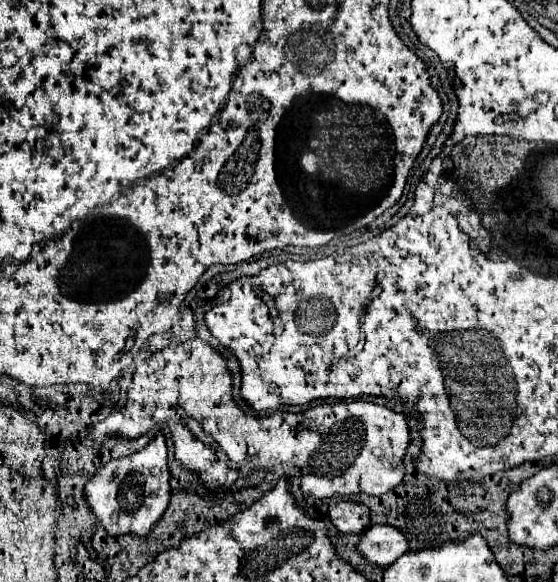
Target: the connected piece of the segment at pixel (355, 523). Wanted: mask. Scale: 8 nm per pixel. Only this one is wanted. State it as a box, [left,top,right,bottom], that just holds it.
[328,500,370,534]

